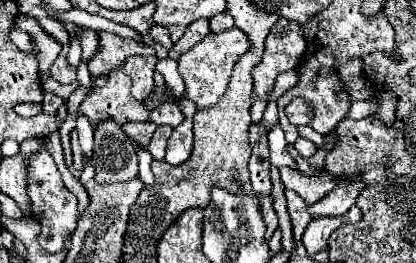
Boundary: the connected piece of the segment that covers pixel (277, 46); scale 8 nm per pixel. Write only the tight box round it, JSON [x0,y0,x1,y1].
[253,17,305,101]

